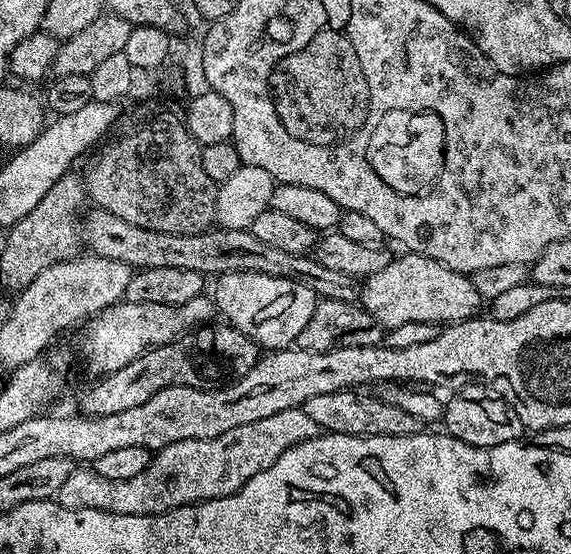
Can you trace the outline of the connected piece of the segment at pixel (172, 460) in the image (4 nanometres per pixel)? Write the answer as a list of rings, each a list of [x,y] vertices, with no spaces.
[[[305,407],[280,410],[280,414],[271,414],[269,418],[260,418],[260,422],[248,422],[244,426],[236,426],[236,430],[228,430],[228,434],[220,434],[216,438],[196,438],[195,440],[185,440],[184,442],[172,442],[168,446],[157,449],[151,455],[150,465],[141,474],[136,474],[136,478],[127,478],[124,482],[116,482],[112,478],[100,478],[100,474],[96,474],[93,467],[90,466],[75,467],[74,472],[68,474],[68,479],[65,480],[64,486],[60,486],[56,499],[59,504],[63,504],[66,508],[71,508],[72,510],[104,510],[112,514],[128,514],[129,516],[159,516],[160,513],[171,512],[174,508],[183,508],[189,504],[203,504],[205,500],[224,498],[225,496],[231,496],[233,492],[239,492],[248,481],[256,478],[256,474],[260,474],[260,470],[268,470],[268,466],[272,466],[272,462],[276,462],[276,458],[280,458],[280,454],[284,454],[284,450],[288,450],[305,440],[311,440],[313,436],[319,435],[319,432],[320,429],[316,426],[316,422],[312,422],[312,418],[308,418]]]

